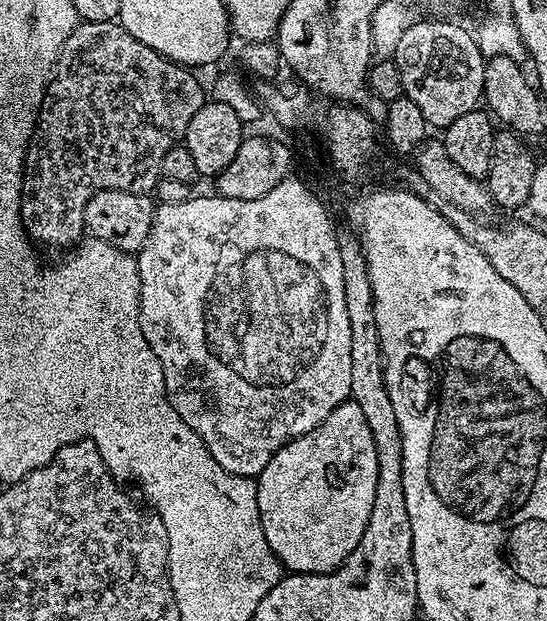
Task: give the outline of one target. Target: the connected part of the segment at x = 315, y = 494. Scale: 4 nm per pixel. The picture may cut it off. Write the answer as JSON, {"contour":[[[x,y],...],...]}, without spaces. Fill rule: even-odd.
{"contour":[[[352,398],[345,400],[315,430],[287,442],[281,449],[273,453],[271,462],[262,470],[260,476],[256,477],[257,501],[259,502],[259,518],[263,522],[263,534],[267,538],[267,546],[276,554],[277,559],[290,573],[298,572],[334,572],[340,564],[345,563],[345,559],[359,546],[359,538],[363,538],[363,530],[367,530],[367,518],[371,518],[371,506],[375,506],[375,486],[378,478],[378,458],[375,454],[375,438],[371,438],[371,426],[367,426],[367,418],[363,418],[363,410]]]}

